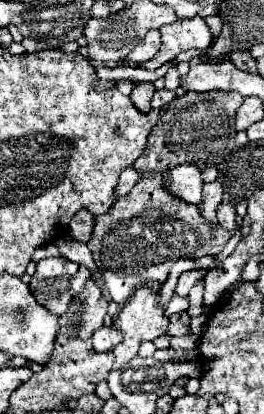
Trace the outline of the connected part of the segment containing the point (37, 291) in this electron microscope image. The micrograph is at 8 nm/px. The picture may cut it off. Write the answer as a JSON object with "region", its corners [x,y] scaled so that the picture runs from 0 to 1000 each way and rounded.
{"region":[[[182,621],[182,626],[144,630],[136,659],[114,674],[114,703],[144,722],[144,732],[159,732],[189,756],[242,761],[265,727],[318,698],[326,679],[341,669],[348,669],[341,650],[303,640],[303,635],[273,635],[273,630],[242,626],[242,621]]]}

